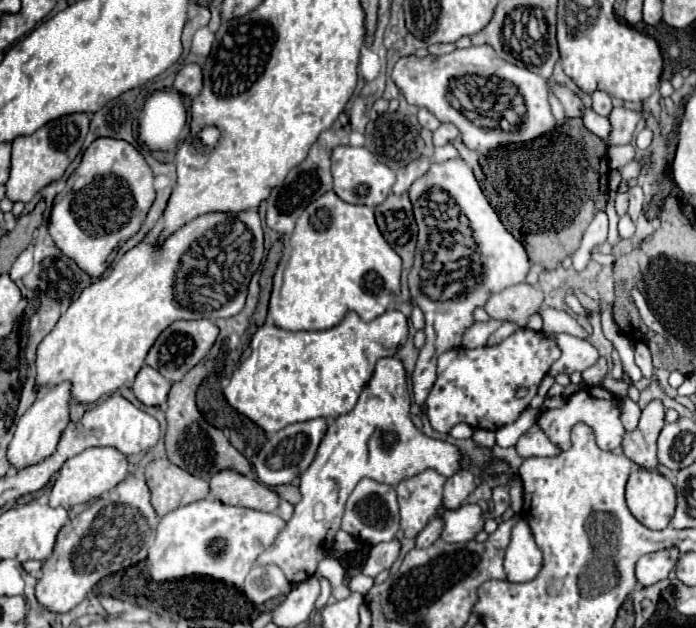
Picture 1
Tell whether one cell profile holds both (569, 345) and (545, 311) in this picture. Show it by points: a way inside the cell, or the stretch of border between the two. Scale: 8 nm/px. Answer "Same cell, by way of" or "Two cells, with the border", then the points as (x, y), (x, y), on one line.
Two cells, with the border (543, 331), (549, 333), (566, 333), (571, 334), (572, 336), (577, 336), (578, 338), (587, 339)

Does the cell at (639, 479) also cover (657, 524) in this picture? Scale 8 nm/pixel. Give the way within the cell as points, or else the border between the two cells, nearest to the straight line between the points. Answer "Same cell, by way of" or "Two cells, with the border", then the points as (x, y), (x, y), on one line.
Same cell, by way of (651, 500)

